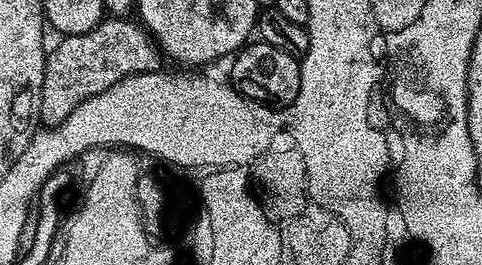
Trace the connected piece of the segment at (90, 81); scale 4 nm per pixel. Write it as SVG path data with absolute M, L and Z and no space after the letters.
M106 16L102 22L92 28L92 32L83 34L68 34L61 39L58 47L51 49L46 55L46 67L44 68L44 88L42 89L42 113L41 121L49 127L58 126L64 121L76 107L84 100L91 98L93 94L104 92L112 88L121 78L127 74L137 74L145 71L154 62L155 39L150 30L137 21L129 22L126 16Z

